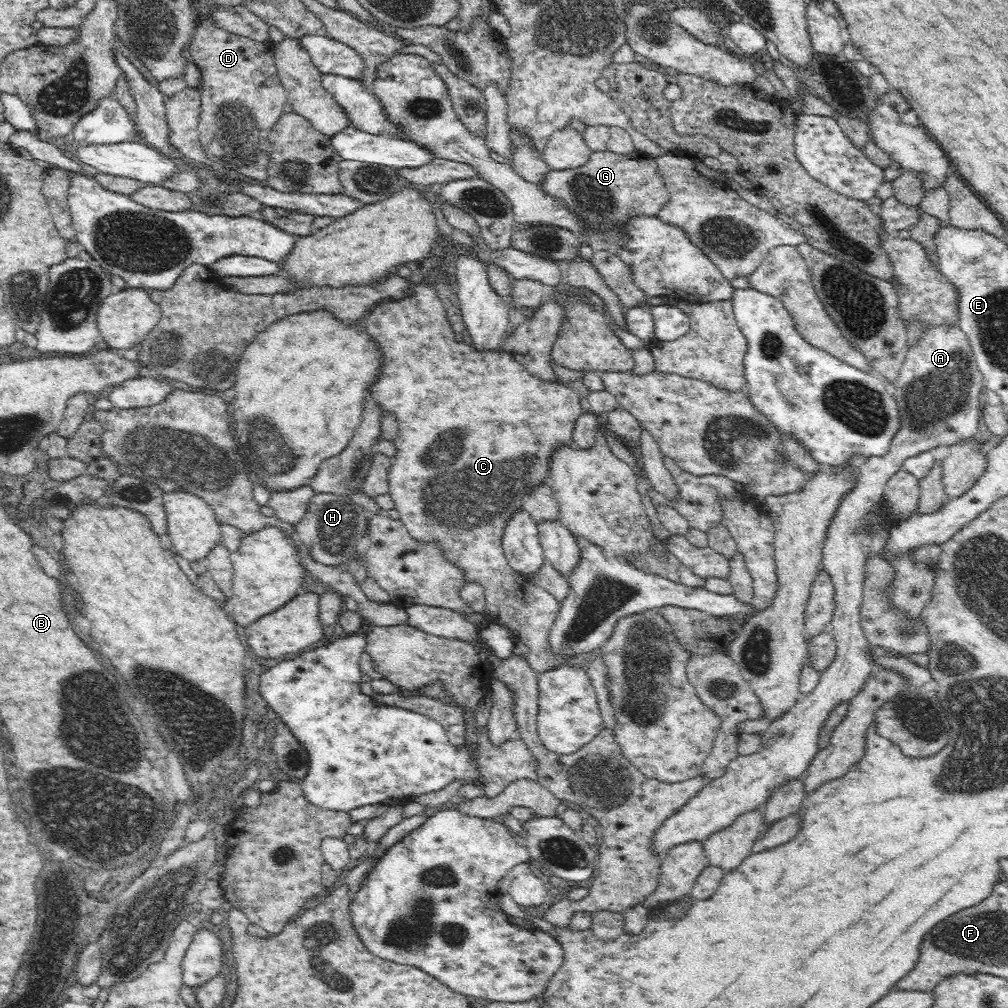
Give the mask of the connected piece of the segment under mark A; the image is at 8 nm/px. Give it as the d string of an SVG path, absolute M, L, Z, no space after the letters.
M937 324L928 327L920 340L906 350L904 364L899 372L899 377L891 384L890 389L899 407L901 426L892 440L885 455L867 458L856 470L856 483L852 490L844 495L844 500L838 506L836 514L828 526L826 542L823 552L822 568L831 577L835 586L835 609L833 610L832 622L827 626L827 631L833 634L837 644L837 653L832 664L821 674L821 681L813 690L812 694L803 696L781 719L770 723L761 732L764 746L755 754L749 756L740 755L729 762L725 775L714 779L708 787L700 790L680 810L670 815L654 836L654 854L660 858L666 857L668 850L676 845L692 844L704 841L709 835L714 834L730 826L738 816L750 810L761 808L771 797L772 792L780 790L787 782L804 776L812 759L821 749L818 746L819 732L829 717L829 712L838 704L850 701L858 695L867 678L875 671L877 665L873 658L872 645L864 638L864 631L860 626L860 603L863 602L863 582L865 579L865 565L867 559L885 547L889 541L890 530L895 523L886 520L876 521L870 532L865 532L865 516L874 512L884 503L883 494L889 479L898 471L903 470L903 462L907 458L919 455L923 452L942 452L943 448L961 443L962 440L978 440L980 435L979 422L983 405L983 396L986 393L983 386L982 373L976 367L973 350L958 325Z

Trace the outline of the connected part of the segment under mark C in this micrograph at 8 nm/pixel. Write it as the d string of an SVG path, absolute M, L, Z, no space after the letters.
M422 282L413 288L413 293L402 301L384 300L383 303L377 303L374 310L363 318L360 322L363 324L365 331L382 346L384 352L384 364L386 368L382 370L382 378L372 386L372 398L378 400L378 404L382 406L382 411L396 414L399 423L399 434L397 440L392 440L392 446L396 446L396 454L392 454L392 468L390 468L390 492L388 498L392 498L392 506L396 508L396 514L400 514L401 521L407 528L411 536L425 542L425 540L435 540L440 548L443 548L444 555L448 561L458 565L465 574L465 580L470 583L478 583L484 588L486 599L486 623L500 624L510 630L515 643L522 642L524 646L528 646L529 665L538 673L550 670L560 664L560 657L554 658L551 654L549 634L553 622L556 620L561 609L561 604L556 600L553 594L547 590L536 586L528 579L528 576L514 570L502 546L504 544L504 534L507 522L512 520L513 516L523 510L523 499L528 496L536 487L548 484L548 472L550 470L550 458L553 452L556 452L563 444L563 447L572 447L576 449L576 443L573 442L573 428L576 426L576 420L582 416L582 408L580 405L582 393L579 388L567 384L563 384L558 380L554 382L544 381L538 378L516 361L513 355L509 355L506 350L502 351L478 351L474 348L472 341L470 342L422 342L422 326L432 332L430 336L436 336L438 340L442 340L442 336L450 336L450 324L446 322L445 306L442 306L440 298L430 282Z

